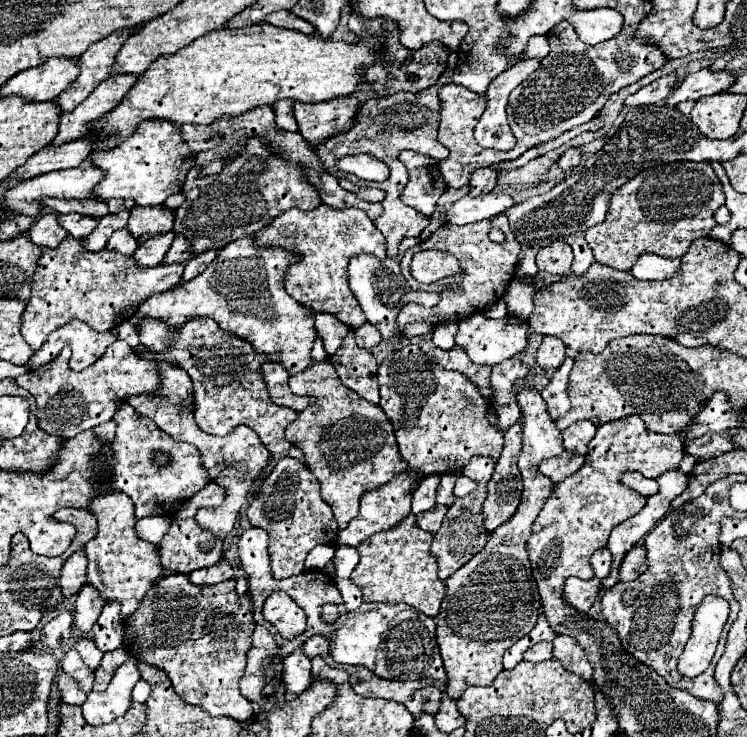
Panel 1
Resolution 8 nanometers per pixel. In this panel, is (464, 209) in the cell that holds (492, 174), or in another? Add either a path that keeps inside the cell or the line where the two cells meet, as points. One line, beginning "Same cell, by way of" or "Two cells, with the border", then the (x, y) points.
Two cells, with the border (469, 195), (470, 197), (474, 198), (478, 195), (488, 194), (491, 193), (493, 190), (498, 189)

